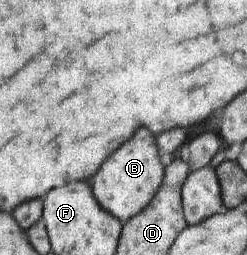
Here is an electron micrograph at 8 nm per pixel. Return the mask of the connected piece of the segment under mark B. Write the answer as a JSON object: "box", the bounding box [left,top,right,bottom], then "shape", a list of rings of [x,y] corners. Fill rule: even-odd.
{"box":[92,128,164,226],"shape":[[[139,128],[135,136],[117,148],[117,156],[97,172],[97,180],[93,180],[92,192],[99,204],[115,216],[123,226],[127,220],[140,214],[153,199],[161,187],[164,178],[164,167],[160,162],[158,149],[155,148],[155,138],[147,128]]]}

